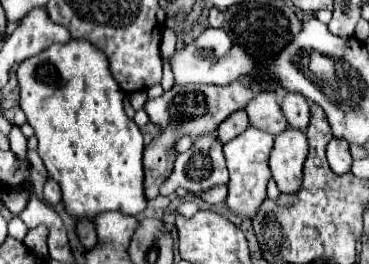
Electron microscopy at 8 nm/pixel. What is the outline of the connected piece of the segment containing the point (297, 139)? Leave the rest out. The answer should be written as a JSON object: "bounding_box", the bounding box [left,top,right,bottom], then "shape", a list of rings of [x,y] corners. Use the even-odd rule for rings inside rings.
{"bounding_box":[269,129,307,193],"shape":[[[285,129],[275,137],[269,157],[271,177],[281,193],[297,193],[303,181],[303,163],[307,159],[307,135],[297,129]]]}

